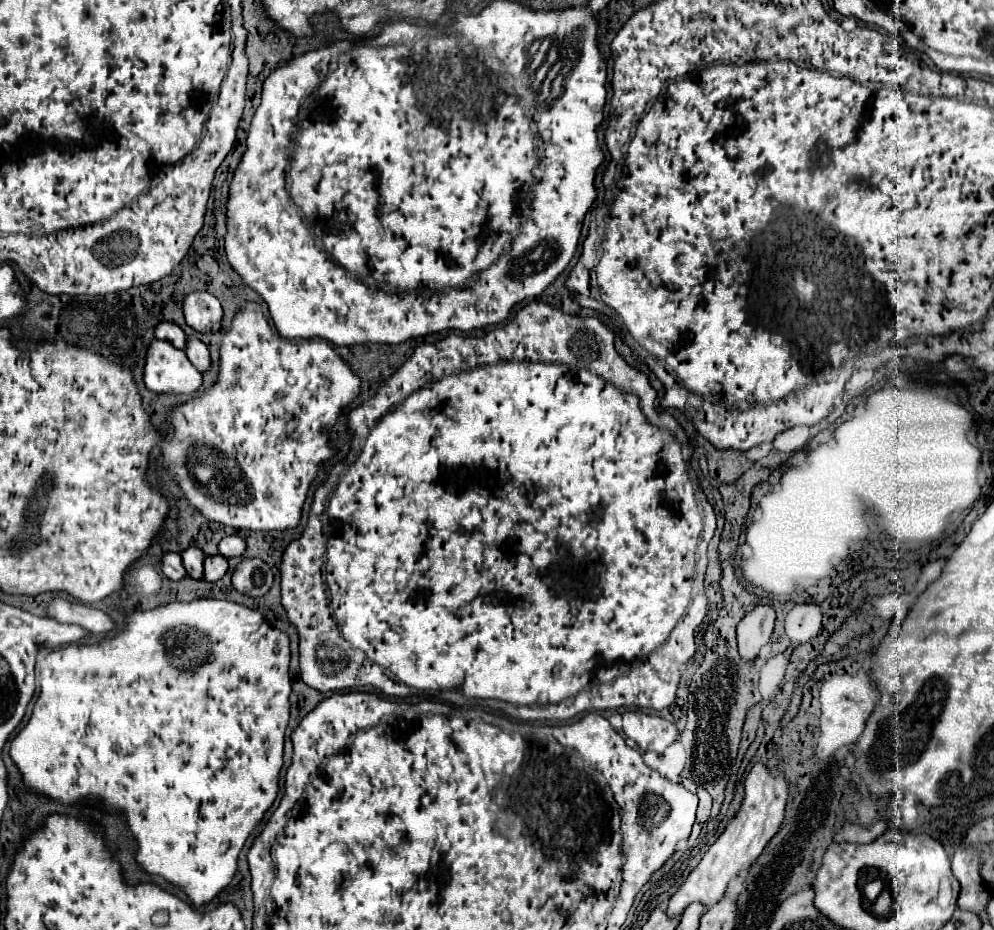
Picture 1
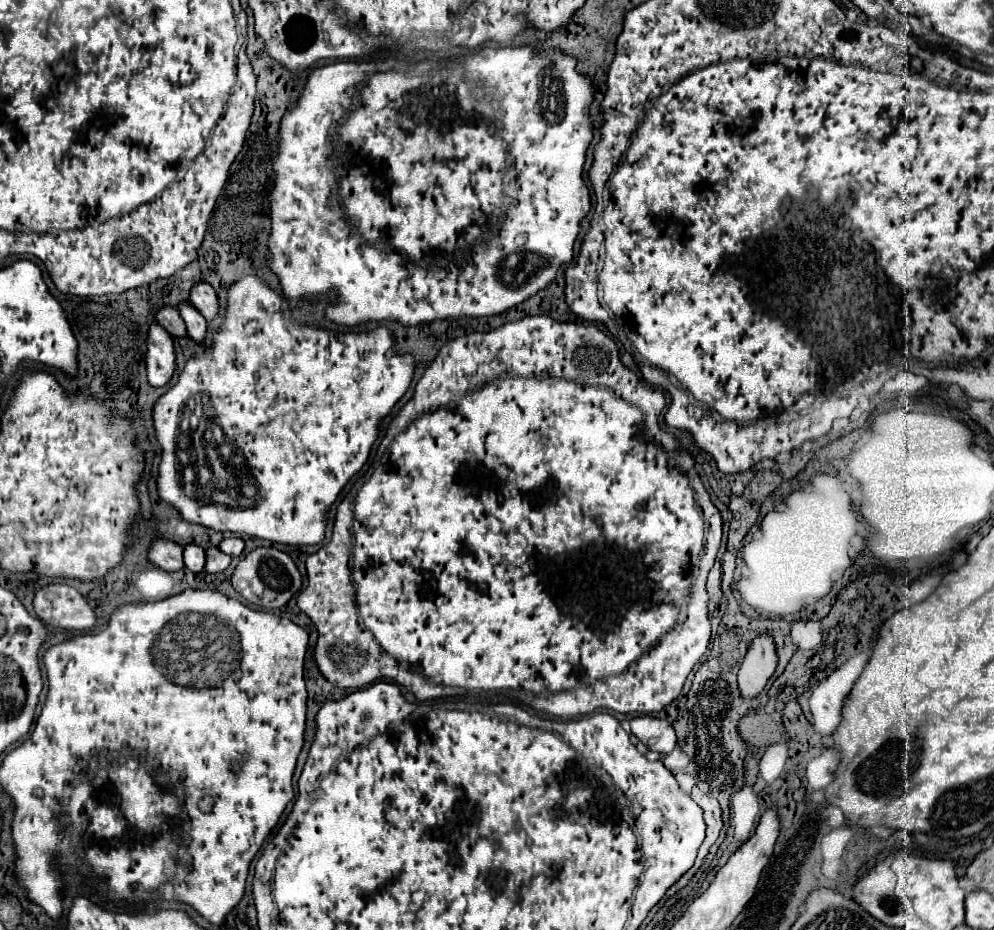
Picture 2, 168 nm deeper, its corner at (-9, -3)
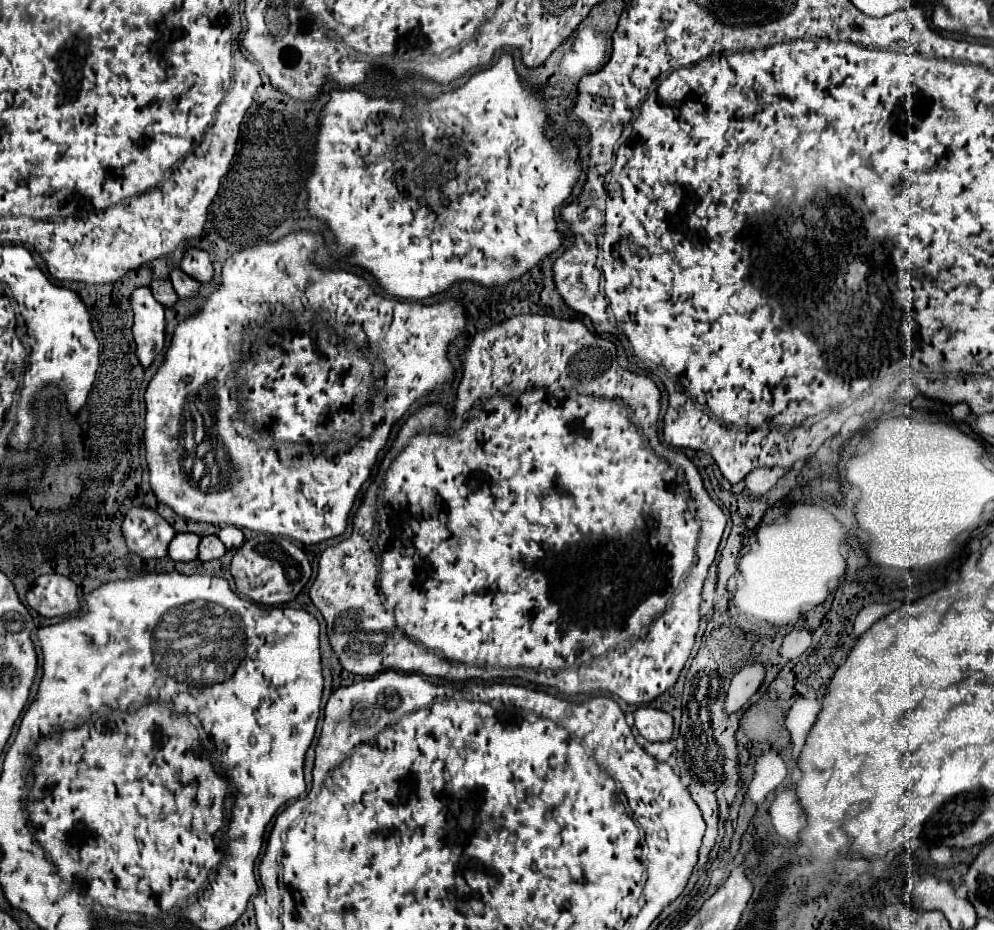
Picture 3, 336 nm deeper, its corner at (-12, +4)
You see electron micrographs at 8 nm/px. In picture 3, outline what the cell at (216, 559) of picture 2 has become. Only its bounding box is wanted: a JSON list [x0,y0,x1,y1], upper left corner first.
[198,535,226,561]

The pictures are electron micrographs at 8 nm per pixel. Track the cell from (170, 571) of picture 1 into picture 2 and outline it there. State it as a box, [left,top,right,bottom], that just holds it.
[147,538,183,572]

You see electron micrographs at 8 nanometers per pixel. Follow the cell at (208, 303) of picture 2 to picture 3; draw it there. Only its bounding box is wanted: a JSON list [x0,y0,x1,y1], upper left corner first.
[182,249,214,283]

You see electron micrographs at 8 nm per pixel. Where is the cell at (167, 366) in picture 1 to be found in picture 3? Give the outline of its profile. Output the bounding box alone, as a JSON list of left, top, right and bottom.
[132,287,166,369]

